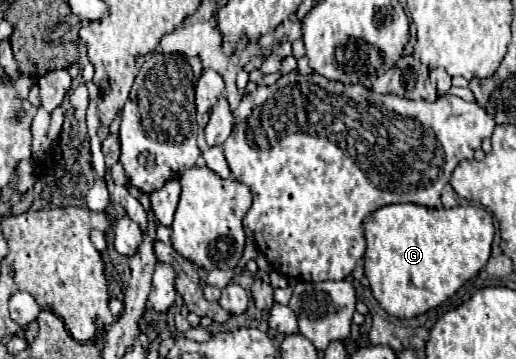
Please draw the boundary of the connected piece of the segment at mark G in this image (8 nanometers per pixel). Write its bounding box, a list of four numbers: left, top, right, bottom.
[365,203,495,319]

